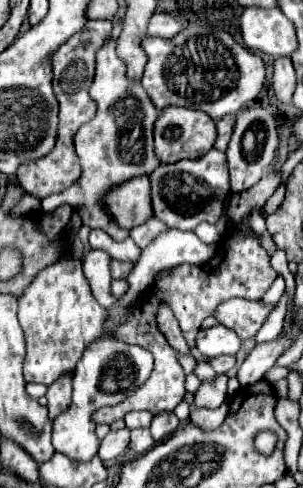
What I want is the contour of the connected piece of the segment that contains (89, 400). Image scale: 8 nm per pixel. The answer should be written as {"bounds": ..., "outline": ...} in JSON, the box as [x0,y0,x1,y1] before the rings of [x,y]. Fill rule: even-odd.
{"bounds":[52,334,154,462],"outline":[[[110,334],[104,340],[88,346],[88,350],[84,352],[84,358],[76,368],[76,376],[72,380],[74,384],[72,404],[68,412],[64,412],[64,416],[56,418],[54,422],[52,444],[56,452],[68,456],[70,460],[80,460],[80,462],[92,460],[98,454],[98,446],[100,446],[94,434],[96,424],[90,418],[92,412],[98,410],[100,406],[112,406],[122,402],[126,394],[132,394],[148,380],[152,368],[154,368],[154,356],[146,348],[116,342],[112,340]]]}

